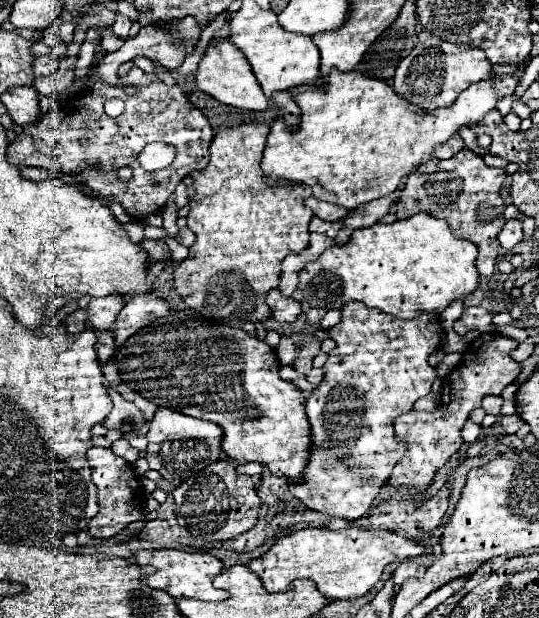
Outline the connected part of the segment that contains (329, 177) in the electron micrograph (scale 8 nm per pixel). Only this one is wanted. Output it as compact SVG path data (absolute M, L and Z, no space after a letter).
M333 67L323 87L299 91L295 95L295 101L301 107L301 125L297 133L289 133L287 125L283 125L281 119L273 121L271 133L267 137L267 147L263 151L261 169L271 179L287 179L293 183L307 183L309 187L321 187L321 201L343 205L345 209L355 209L361 203L387 197L397 191L411 171L433 157L437 147L459 133L463 125L481 121L491 109L495 109L497 101L513 95L515 87L517 81L513 81L513 77L509 75L497 77L497 81L481 81L461 91L451 107L427 111L411 105L407 99L397 95L387 81L361 75L359 71L343 73Z

